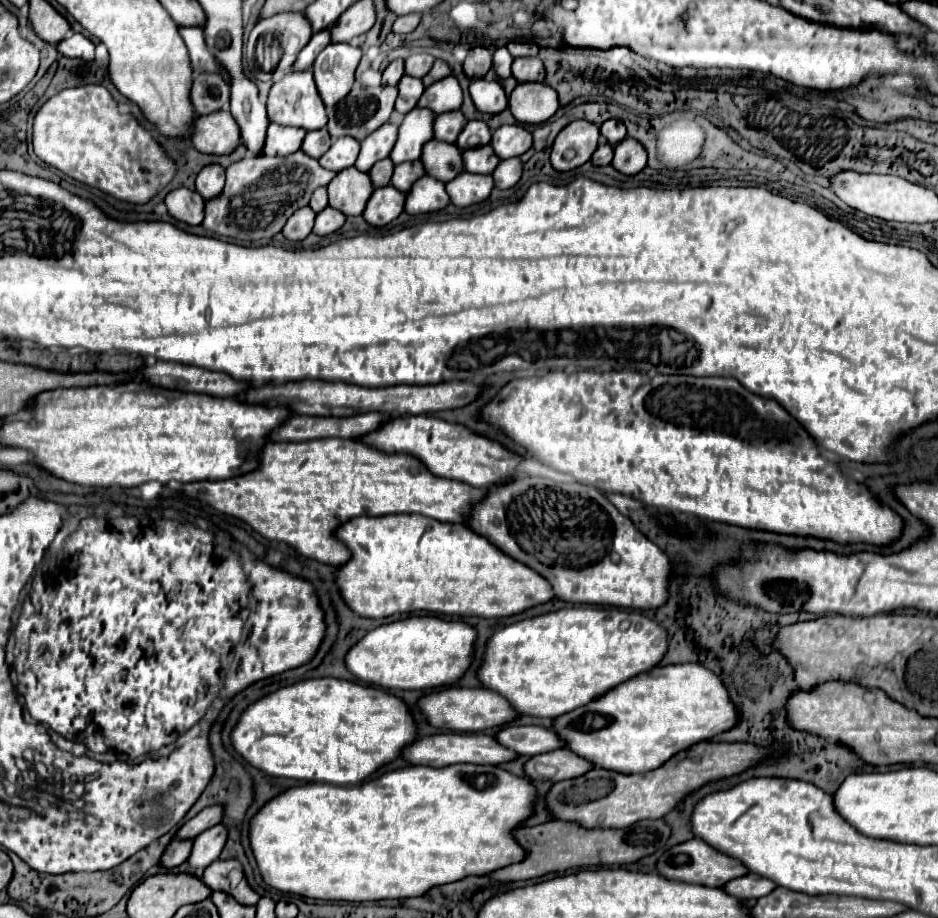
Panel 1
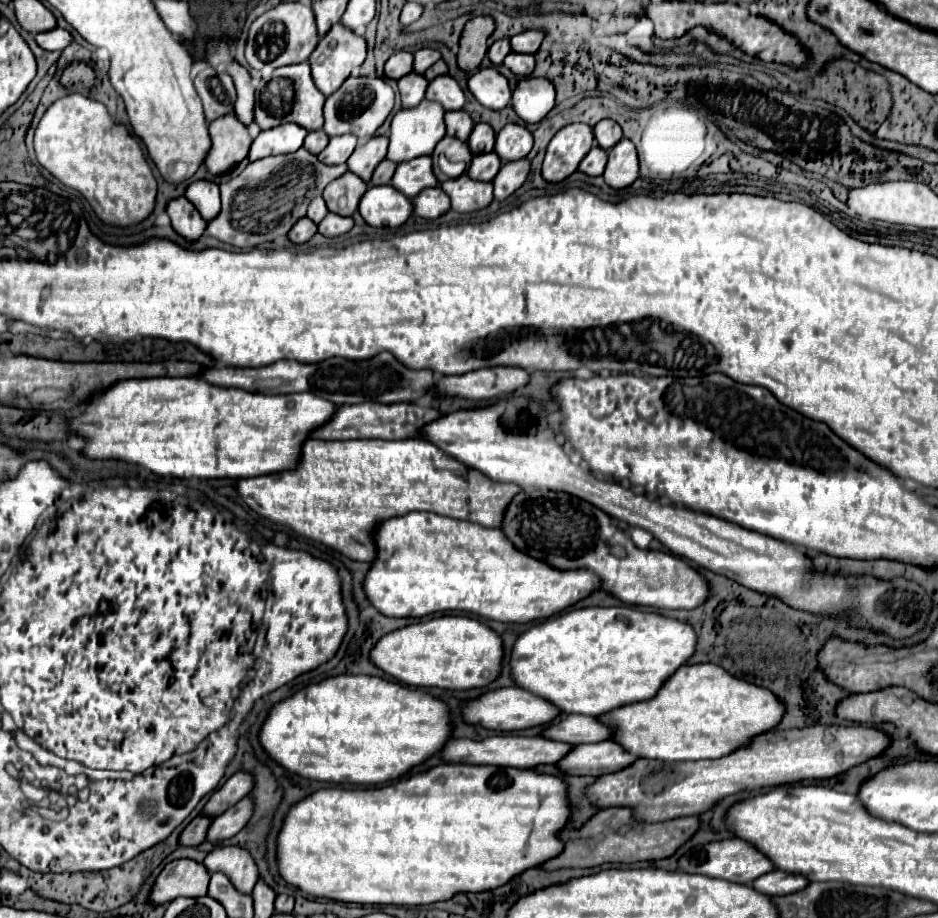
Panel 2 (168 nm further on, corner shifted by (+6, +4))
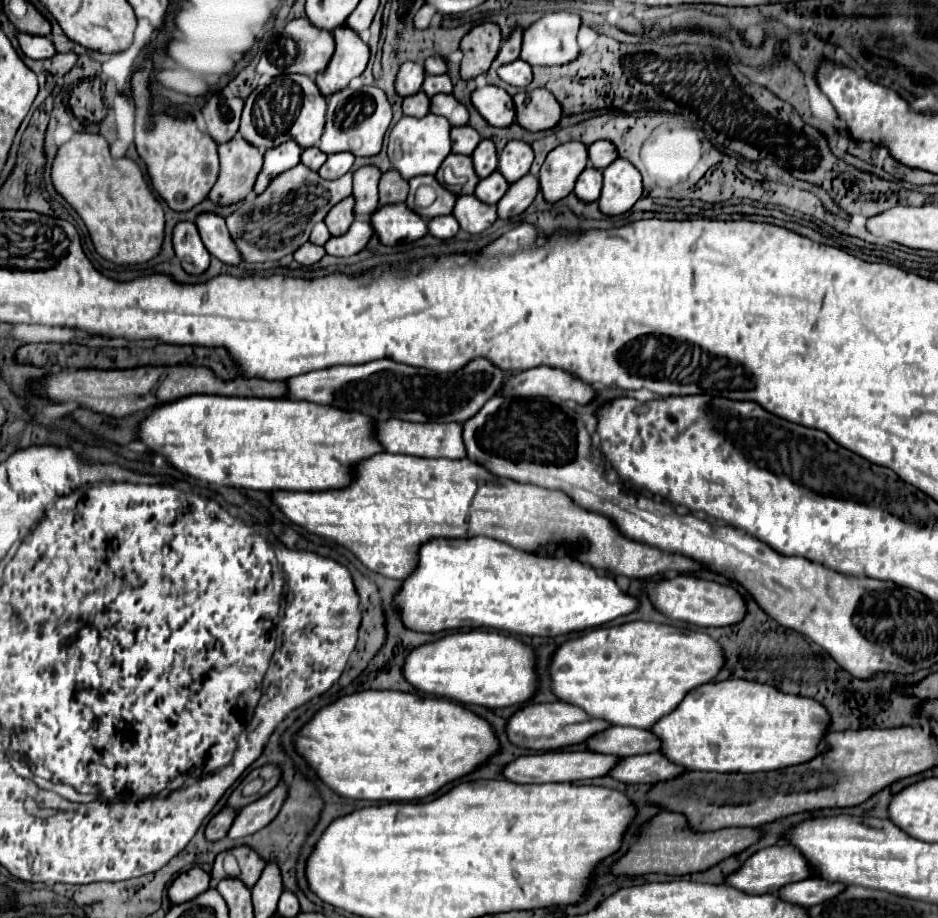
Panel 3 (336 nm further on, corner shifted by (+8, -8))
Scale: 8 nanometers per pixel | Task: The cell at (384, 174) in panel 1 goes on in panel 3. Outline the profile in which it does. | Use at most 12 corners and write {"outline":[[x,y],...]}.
{"outline":[[396,170],[380,178],[380,204],[404,202],[408,182]]}

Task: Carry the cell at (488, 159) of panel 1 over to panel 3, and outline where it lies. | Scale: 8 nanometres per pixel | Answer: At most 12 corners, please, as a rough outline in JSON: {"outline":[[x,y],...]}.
{"outline":[[498,170],[476,184],[474,196],[496,204],[508,182]]}

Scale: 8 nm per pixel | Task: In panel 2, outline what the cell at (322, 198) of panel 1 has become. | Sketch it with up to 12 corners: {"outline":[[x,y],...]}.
{"outline":[[318,196],[308,208],[308,218],[320,224],[328,214],[326,202]]}

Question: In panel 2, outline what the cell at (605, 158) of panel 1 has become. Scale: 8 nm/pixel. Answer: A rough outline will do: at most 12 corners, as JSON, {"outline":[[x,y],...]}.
{"outline":[[594,146],[578,166],[588,176],[602,176],[606,152]]}

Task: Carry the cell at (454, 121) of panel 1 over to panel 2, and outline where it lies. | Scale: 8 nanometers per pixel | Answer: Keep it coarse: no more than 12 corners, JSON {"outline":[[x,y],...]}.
{"outline":[[446,112],[446,134],[468,140],[474,120],[468,112]]}

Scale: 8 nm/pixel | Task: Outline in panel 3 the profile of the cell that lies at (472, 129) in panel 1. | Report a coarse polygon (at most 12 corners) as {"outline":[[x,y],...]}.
{"outline":[[482,140],[472,152],[480,178],[498,166],[494,142]]}

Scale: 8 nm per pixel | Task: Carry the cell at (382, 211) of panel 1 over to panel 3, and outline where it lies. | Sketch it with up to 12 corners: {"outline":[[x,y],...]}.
{"outline":[[404,202],[380,206],[370,226],[382,244],[418,240],[426,222]]}

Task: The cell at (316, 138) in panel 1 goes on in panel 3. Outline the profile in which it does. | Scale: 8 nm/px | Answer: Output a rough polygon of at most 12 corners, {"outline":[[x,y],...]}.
{"outline":[[316,146],[302,150],[302,164],[318,170],[328,156]]}

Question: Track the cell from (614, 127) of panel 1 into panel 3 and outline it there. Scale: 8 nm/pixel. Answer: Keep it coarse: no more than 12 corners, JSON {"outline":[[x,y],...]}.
{"outline":[[610,140],[588,146],[588,158],[594,168],[604,170],[618,158]]}

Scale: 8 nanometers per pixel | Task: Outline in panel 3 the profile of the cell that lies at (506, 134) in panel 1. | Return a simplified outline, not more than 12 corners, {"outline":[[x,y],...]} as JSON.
{"outline":[[512,140],[500,154],[498,170],[512,184],[528,174],[534,152]]}

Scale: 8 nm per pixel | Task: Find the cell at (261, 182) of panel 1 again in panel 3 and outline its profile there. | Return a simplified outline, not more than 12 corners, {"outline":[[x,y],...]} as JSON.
{"outline":[[298,164],[226,216],[244,262],[300,248],[352,194]]}

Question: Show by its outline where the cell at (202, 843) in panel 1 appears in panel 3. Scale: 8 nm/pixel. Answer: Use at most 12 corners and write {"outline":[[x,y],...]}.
{"outline":[[286,788],[266,796],[236,814],[226,838],[250,836],[278,814]]}

